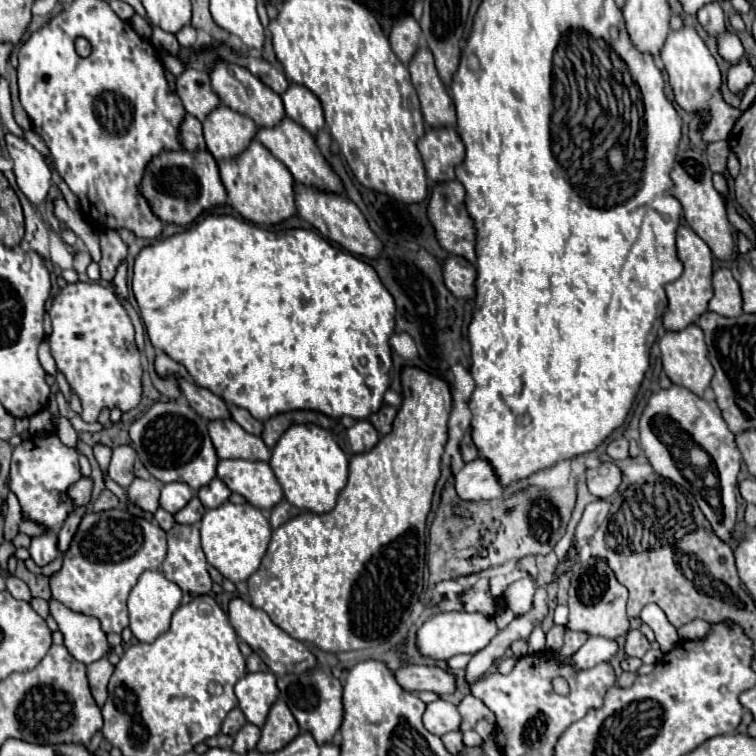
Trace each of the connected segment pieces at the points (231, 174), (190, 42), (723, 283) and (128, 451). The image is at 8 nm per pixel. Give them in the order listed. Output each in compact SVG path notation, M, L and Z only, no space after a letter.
M251 141L249 147L241 151L237 157L219 161L217 165L221 181L227 189L227 201L243 219L257 225L271 225L281 223L283 219L295 215L295 201L293 201L295 179L287 171L287 167L281 161L277 161L271 155L271 151L259 141Z
M185 25L179 33L177 33L177 41L181 47L193 47L195 45L195 27Z
M721 267L713 273L713 299L709 301L709 311L723 317L739 317L743 313L739 283L733 279L727 267Z
M117 447L113 449L111 465L109 465L109 477L119 483L121 487L129 487L135 479L133 475L133 463L135 463L135 451L131 447Z

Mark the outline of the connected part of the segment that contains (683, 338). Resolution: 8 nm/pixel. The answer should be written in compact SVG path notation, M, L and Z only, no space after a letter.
M691 323L689 327L685 327L681 331L665 331L665 335L659 339L659 349L661 349L663 369L665 369L667 377L675 385L681 385L681 387L685 387L691 393L701 397L705 393L705 389L709 387L709 383L711 383L713 365L709 361L705 337L703 337L703 331L699 329L699 325Z

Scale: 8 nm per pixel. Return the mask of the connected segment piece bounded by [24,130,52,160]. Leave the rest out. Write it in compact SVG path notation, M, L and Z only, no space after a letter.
M33 130L24 131L24 138L28 143L33 145L35 149L37 149L45 157L48 157L49 159L52 160L50 151L45 145L44 141L36 133L34 133Z

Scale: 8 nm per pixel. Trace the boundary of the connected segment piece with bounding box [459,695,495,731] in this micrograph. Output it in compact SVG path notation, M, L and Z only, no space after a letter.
M467 695L461 705L459 705L459 713L463 717L463 725L461 731L471 729L479 719L487 719L489 723L495 723L495 713L491 713L491 709L487 709L487 705L483 705L483 701L479 701L473 695Z

